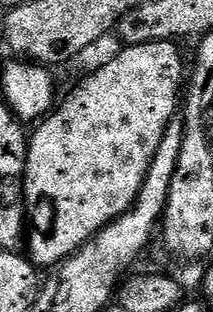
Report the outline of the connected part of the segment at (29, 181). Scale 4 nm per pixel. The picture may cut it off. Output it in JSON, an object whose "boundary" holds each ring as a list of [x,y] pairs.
{"boundary":[[[172,40],[122,47],[114,60],[95,69],[63,104],[58,103],[33,128],[38,127],[34,132],[32,129],[23,177],[23,207],[27,217],[27,255],[34,264],[42,269],[61,265],[137,201],[151,158],[159,150],[159,142],[163,142],[163,134],[178,115],[183,100],[187,60],[177,48],[180,47]]]}

